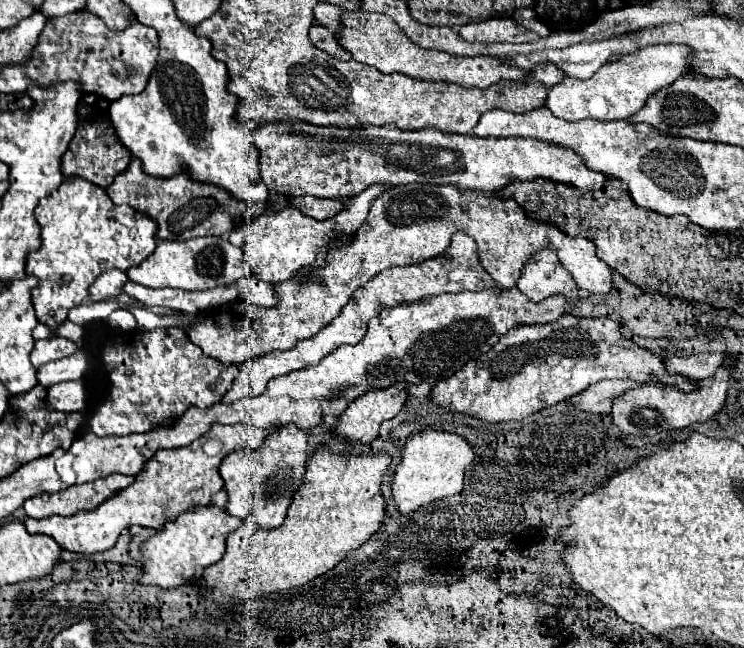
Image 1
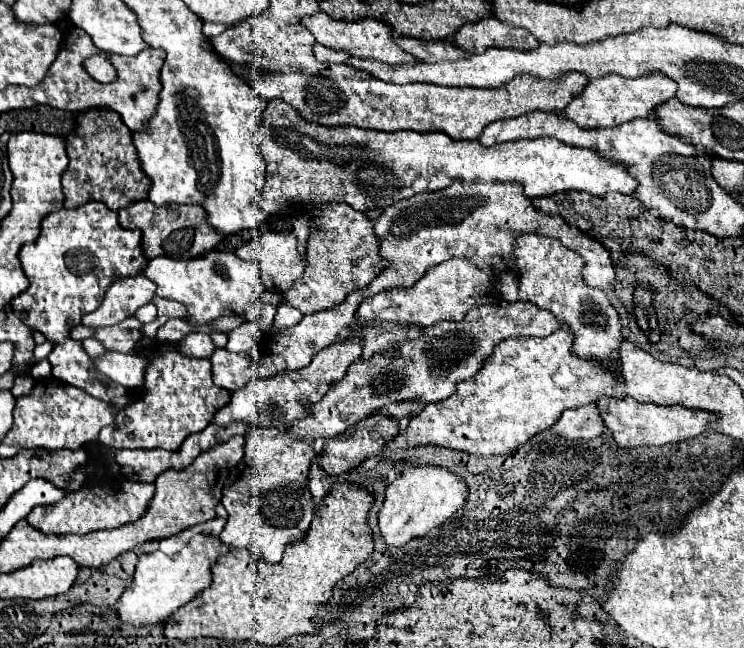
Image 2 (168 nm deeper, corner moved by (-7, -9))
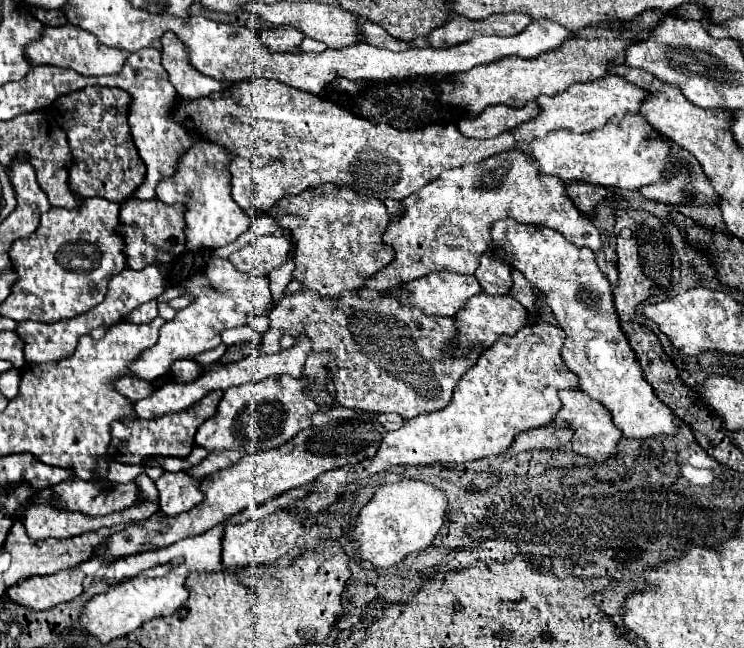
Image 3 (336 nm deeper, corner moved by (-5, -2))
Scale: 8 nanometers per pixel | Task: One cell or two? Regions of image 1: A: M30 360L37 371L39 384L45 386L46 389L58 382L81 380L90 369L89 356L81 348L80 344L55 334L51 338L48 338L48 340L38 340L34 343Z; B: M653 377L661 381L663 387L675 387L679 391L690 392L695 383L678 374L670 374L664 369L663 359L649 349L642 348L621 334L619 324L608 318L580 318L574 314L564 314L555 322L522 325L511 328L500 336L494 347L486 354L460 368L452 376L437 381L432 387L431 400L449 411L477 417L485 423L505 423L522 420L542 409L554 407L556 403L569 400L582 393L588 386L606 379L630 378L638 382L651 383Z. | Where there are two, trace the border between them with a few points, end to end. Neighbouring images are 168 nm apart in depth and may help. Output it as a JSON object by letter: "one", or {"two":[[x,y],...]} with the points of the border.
{"A":{"two":[[80,348],[70,355],[50,361],[36,370]]},"B":"one"}

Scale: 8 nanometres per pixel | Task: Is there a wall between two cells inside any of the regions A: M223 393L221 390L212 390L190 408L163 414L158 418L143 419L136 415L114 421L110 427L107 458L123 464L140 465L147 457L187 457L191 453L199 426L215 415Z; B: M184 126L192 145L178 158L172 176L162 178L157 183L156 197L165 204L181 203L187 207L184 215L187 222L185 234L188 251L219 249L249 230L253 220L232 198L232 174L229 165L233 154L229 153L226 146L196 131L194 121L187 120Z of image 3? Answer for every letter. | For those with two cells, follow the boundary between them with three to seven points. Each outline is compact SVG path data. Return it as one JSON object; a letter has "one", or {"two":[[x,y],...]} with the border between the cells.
{"A":"one","B":"one"}

